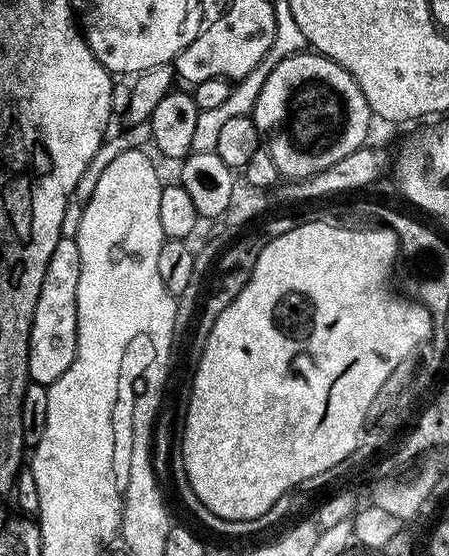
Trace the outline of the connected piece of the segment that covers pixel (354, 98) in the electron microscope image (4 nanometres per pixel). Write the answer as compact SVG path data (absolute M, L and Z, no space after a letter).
M316 52L292 54L275 64L275 72L267 76L267 84L255 100L251 117L265 137L264 149L271 152L271 160L285 180L310 178L331 164L339 164L343 156L351 156L366 145L369 125L375 122L367 96L359 92L351 72Z

